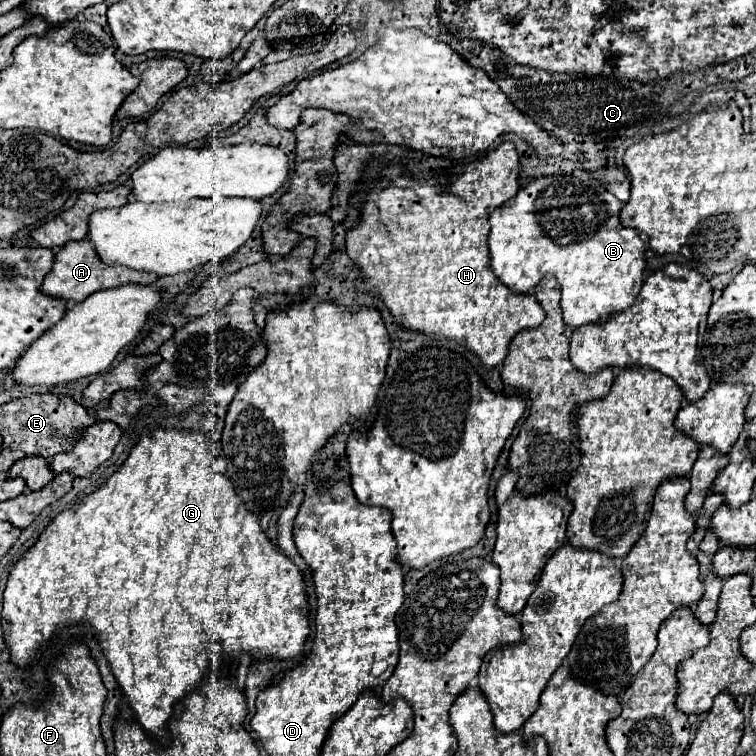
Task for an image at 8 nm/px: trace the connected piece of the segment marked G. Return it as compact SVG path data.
M150 428L146 434L140 436L138 444L130 450L128 458L122 462L122 466L92 494L84 496L78 506L72 506L64 512L60 512L40 534L34 546L30 546L18 562L10 568L6 590L4 590L4 608L2 608L2 628L6 644L12 652L12 662L16 666L28 666L36 654L50 642L50 638L64 626L74 622L86 622L92 624L92 628L100 634L100 646L112 666L112 672L118 680L118 686L122 694L128 698L130 708L134 710L138 722L150 736L154 736L160 744L168 744L168 732L166 722L172 716L172 706L178 702L186 690L194 690L208 674L212 650L224 652L228 660L236 662L244 652L250 652L254 658L278 658L286 662L296 662L302 658L304 640L310 632L310 618L308 618L308 600L306 600L306 584L304 584L304 572L280 552L278 546L274 546L264 528L260 526L260 518L256 514L250 514L246 506L242 506L242 498L234 494L234 486L230 486L230 478L216 472L212 468L214 452L210 450L210 444L202 432L194 430L178 430L178 428Z

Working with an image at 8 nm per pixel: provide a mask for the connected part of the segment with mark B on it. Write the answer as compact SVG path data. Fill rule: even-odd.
M564 172L540 176L520 186L518 194L496 208L490 216L490 256L494 274L510 290L528 292L544 274L554 274L562 286L562 314L568 328L578 328L588 322L606 320L610 314L620 314L630 308L644 284L646 246L636 230L620 224L622 202L610 194L598 180L582 172Z

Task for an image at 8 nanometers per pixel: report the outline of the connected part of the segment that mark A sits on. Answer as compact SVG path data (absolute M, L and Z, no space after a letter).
M80 240L80 242L70 242L62 250L56 252L54 266L46 274L40 290L42 290L42 294L62 298L66 302L70 302L70 300L82 302L86 296L90 296L98 290L108 290L108 288L116 288L116 286L124 286L124 284L154 284L156 278L158 278L156 274L134 272L126 266L106 266L98 258L94 246L88 240Z

